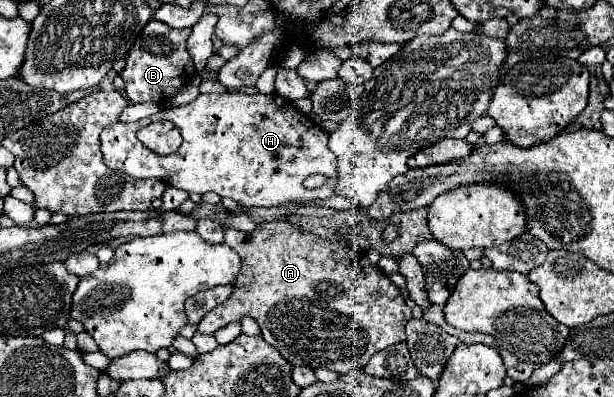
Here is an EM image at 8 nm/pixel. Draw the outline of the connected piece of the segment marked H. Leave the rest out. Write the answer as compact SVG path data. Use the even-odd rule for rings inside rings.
M200 94L190 104L160 110L138 122L116 122L104 128L100 150L110 170L134 180L158 178L190 194L216 192L246 208L328 200L336 194L338 184L336 156L328 150L328 132L276 94ZM158 120L174 122L182 134L182 146L164 158L152 158L152 152L136 138L138 128ZM310 174L326 174L328 182L322 188L308 190L304 180Z

